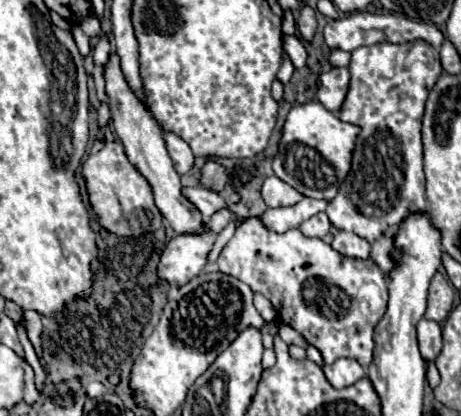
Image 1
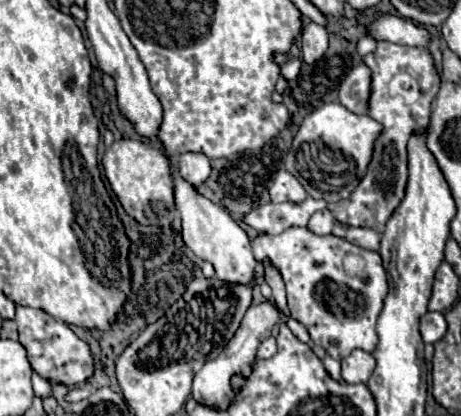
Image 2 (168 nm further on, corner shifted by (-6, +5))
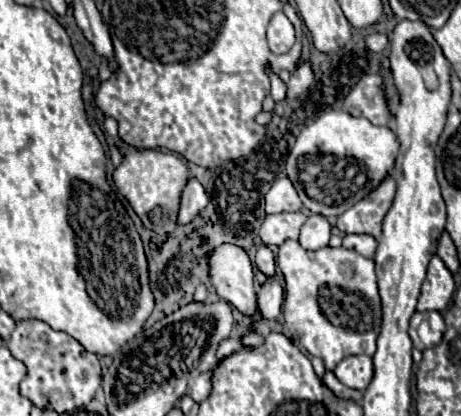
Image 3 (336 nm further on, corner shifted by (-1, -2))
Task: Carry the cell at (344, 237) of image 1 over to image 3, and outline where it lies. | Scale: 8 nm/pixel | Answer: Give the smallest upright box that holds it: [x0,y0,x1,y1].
[343,234,377,258]

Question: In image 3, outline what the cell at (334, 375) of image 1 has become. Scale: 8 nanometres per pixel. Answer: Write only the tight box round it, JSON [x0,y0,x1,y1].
[333,356,373,392]

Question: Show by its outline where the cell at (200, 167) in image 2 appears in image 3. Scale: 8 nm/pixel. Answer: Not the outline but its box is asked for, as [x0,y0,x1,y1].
[179,176,209,224]

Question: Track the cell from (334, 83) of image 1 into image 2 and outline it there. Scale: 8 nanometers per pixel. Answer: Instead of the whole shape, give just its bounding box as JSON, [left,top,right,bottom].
[338,65,370,115]

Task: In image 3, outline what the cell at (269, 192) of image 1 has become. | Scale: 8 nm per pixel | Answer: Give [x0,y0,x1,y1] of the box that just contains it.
[265,176,303,214]

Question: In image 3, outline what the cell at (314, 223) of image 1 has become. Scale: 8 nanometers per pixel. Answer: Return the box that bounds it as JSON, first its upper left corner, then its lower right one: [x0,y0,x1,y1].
[299,214,331,250]

